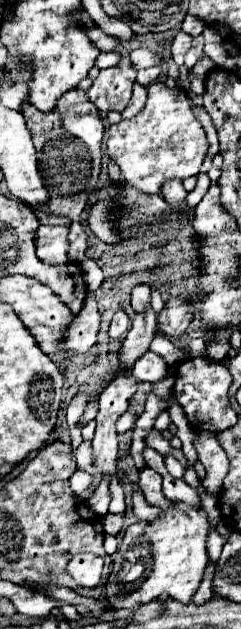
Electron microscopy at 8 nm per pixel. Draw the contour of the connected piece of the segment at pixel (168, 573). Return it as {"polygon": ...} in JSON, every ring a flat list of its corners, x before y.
{"polygon":[[174,502,174,506,164,510,154,522,138,522,130,526,114,554,112,572,106,582,108,606,112,610,138,610,142,604,148,604,162,594,188,604,196,594,208,564,206,538,210,528,206,512,184,502]]}

